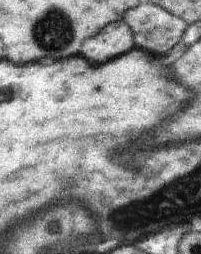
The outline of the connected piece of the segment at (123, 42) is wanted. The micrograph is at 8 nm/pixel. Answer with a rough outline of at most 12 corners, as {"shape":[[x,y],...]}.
{"shape":[[125,21],[81,45],[85,61],[105,63],[136,48]]}

